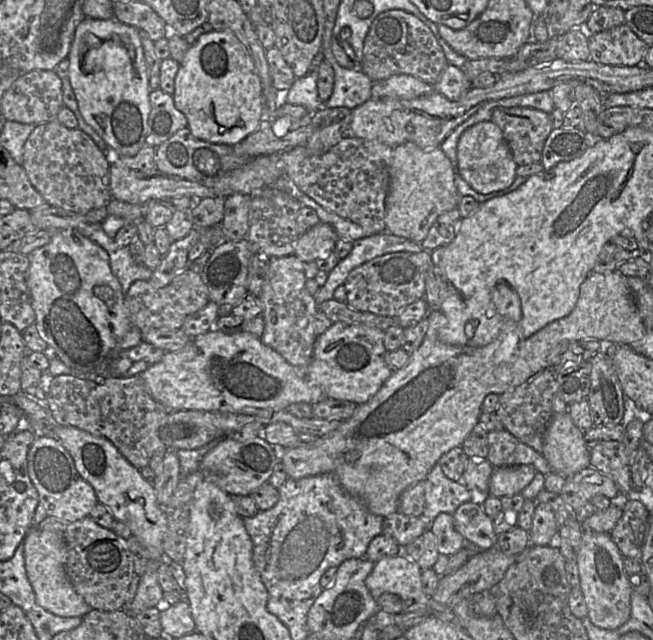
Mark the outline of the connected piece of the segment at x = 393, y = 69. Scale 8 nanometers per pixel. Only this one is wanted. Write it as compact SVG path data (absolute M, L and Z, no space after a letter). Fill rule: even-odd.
M392 9L380 13L371 23L364 41L360 69L373 82L408 74L433 85L448 64L441 45L423 21L407 11Z

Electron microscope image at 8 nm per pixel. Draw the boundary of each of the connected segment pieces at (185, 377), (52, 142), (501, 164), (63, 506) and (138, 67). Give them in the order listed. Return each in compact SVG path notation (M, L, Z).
M210 329L206 333L197 335L190 339L190 341L181 350L174 352L165 352L163 358L156 364L150 366L140 375L141 379L144 381L150 395L152 398L163 405L168 412L178 411L178 410L199 410L207 412L229 412L229 413L239 413L244 408L258 408L264 410L281 411L286 410L288 406L295 403L308 403L315 405L316 403L323 400L325 397L322 389L316 384L310 382L306 376L300 375L298 370L289 364L279 353L277 353L272 348L263 344L260 338L248 332L239 332L235 334L226 334L218 329Z
M56 120L37 125L25 142L22 166L33 187L51 206L86 213L112 199L107 157L80 128L69 129Z
M491 120L479 122L461 134L457 144L457 161L461 177L481 194L506 189L517 176L518 165L513 159L512 152L501 129Z
M51 435L36 437L33 441L28 451L28 471L37 489L39 503L48 516L64 522L75 522L89 516L98 503L93 487L78 474L70 453Z
M86 17L76 27L67 60L70 84L83 119L117 154L135 156L146 144L151 111L151 90L139 30L115 18Z

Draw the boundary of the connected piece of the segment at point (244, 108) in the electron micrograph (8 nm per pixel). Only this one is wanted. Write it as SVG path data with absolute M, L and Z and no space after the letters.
M212 30L189 47L175 76L175 107L187 118L196 138L216 144L235 145L253 134L262 120L263 89L254 61L241 41L230 31Z

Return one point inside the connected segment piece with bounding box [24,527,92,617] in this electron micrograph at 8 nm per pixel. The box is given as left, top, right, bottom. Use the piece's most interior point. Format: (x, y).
(45, 551)

